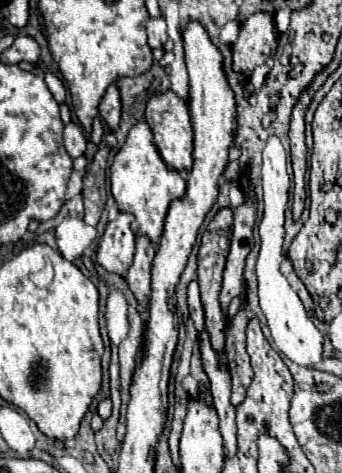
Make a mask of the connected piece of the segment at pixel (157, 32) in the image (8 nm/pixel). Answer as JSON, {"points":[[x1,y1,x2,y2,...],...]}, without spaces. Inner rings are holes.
{"points":[[150,18,146,24,146,30,148,30,148,46,150,48,162,48,162,44,168,40,164,18]]}

